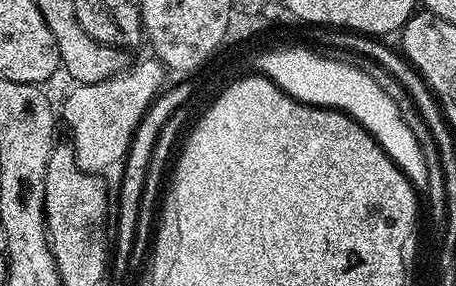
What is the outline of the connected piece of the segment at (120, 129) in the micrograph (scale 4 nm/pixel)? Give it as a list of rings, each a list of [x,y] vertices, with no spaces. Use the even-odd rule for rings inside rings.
[[[151,60],[140,61],[133,69],[132,66],[125,68],[124,72],[105,81],[76,85],[69,91],[64,101],[64,113],[62,109],[62,125],[68,128],[67,140],[76,156],[76,165],[82,171],[100,175],[103,169],[123,162],[142,115],[165,84],[164,66],[159,60]]]

